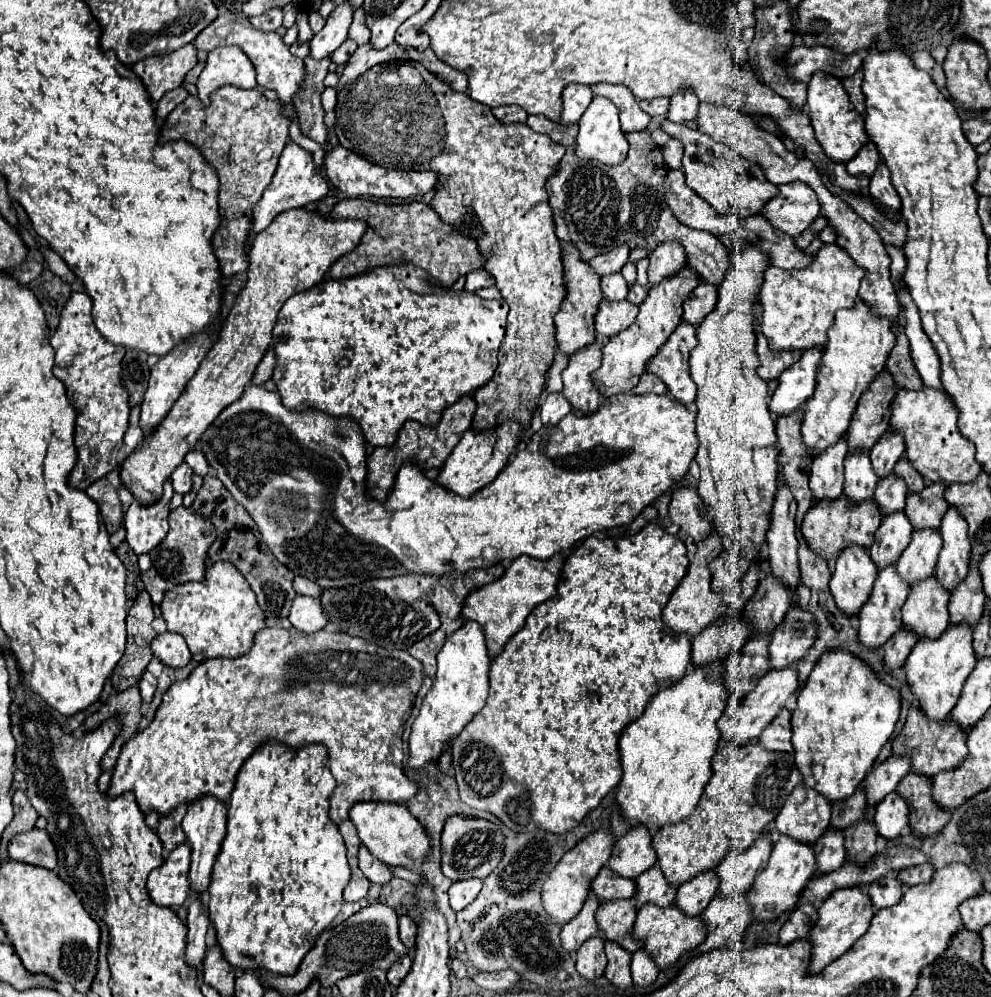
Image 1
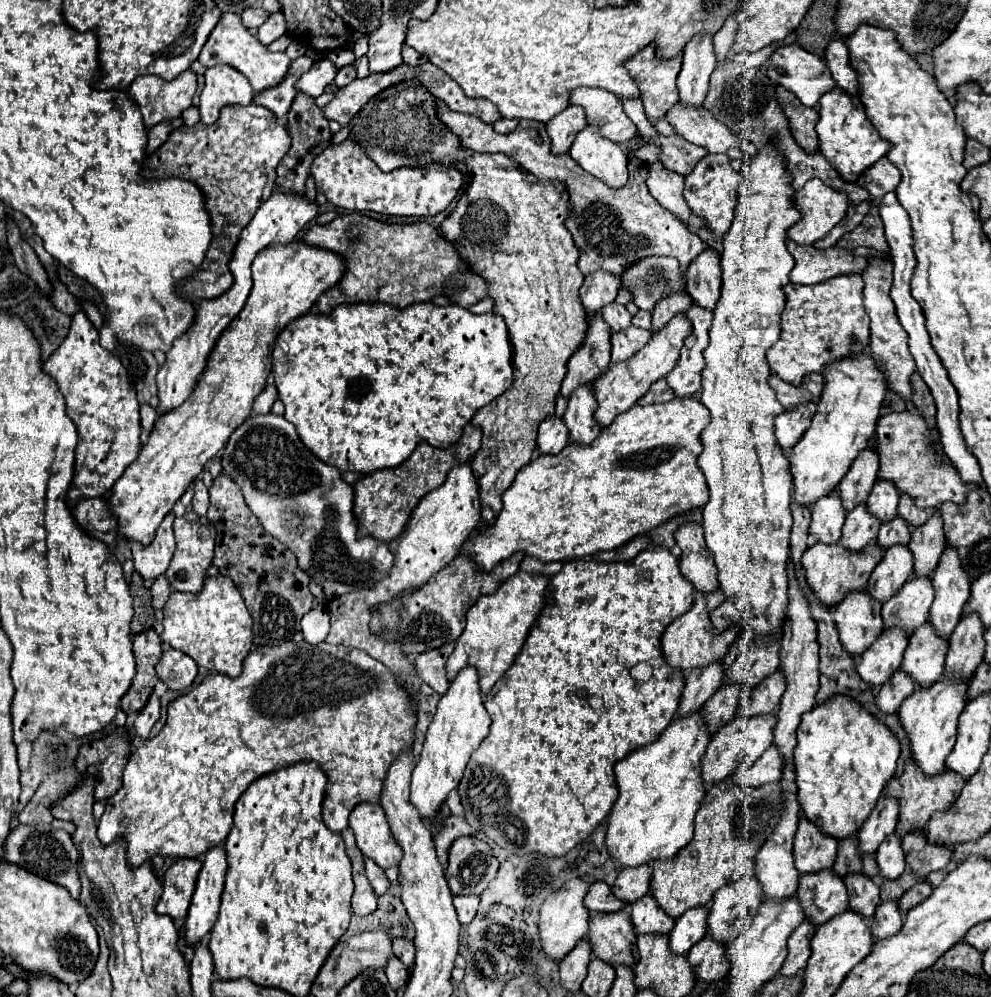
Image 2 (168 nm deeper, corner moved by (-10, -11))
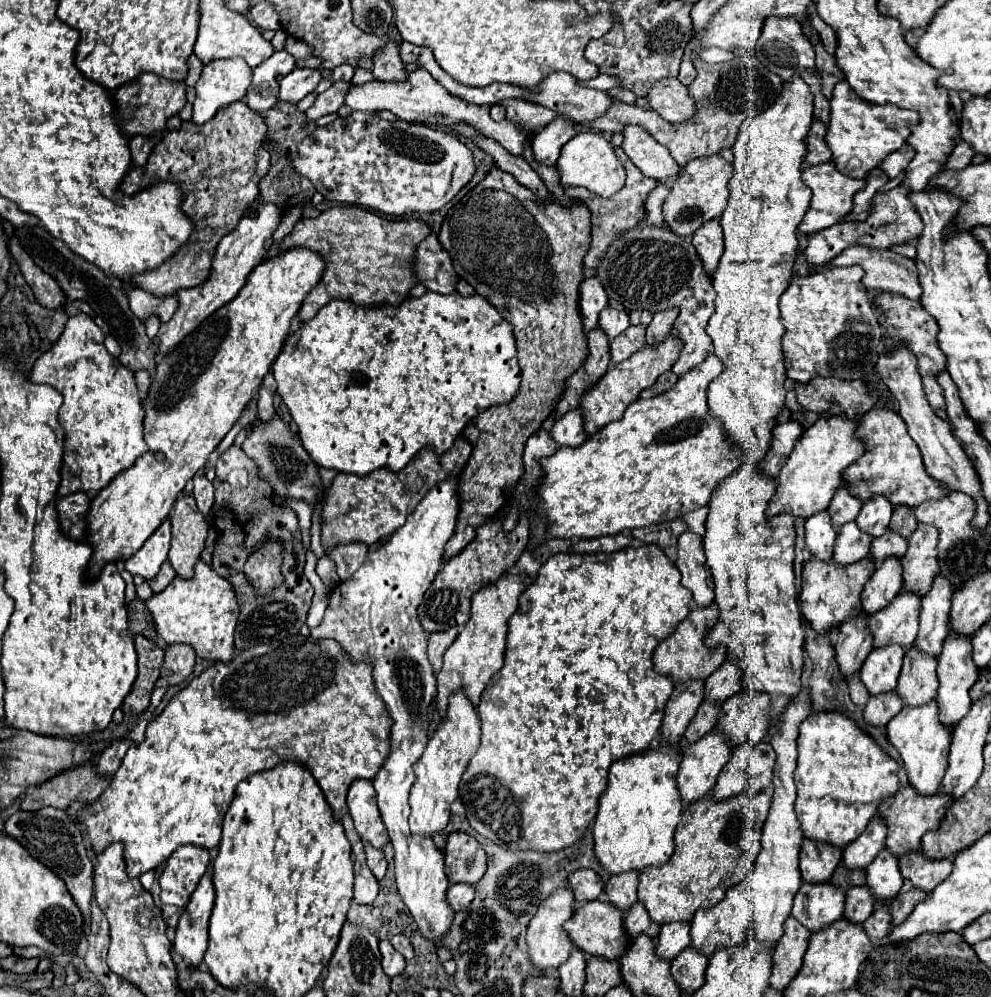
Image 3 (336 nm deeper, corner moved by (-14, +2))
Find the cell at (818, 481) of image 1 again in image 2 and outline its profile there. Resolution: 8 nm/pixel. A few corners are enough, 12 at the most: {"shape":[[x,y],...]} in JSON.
{"shape":[[838,492],[812,508],[810,536],[836,544],[844,512]]}

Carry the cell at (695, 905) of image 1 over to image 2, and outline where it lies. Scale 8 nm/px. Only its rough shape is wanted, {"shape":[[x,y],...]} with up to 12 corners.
{"shape":[[690,908],[676,920],[670,954],[688,950],[706,934],[708,908]]}

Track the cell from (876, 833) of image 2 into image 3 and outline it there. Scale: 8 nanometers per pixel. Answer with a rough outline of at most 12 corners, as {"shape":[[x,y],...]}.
{"shape":[[876,813],[844,847],[844,865],[868,867],[884,847],[886,821]]}

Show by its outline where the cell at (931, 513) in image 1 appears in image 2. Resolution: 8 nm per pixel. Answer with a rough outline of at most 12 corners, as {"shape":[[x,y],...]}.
{"shape":[[940,516],[914,528],[914,574],[930,576],[946,548]]}

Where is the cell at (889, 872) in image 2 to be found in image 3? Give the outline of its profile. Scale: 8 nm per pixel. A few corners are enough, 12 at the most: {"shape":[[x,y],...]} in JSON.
{"shape":[[884,847],[866,869],[866,885],[878,901],[902,887],[898,857]]}

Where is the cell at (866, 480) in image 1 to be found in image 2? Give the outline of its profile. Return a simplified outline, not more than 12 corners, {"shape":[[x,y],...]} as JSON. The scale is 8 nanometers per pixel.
{"shape":[[864,504],[846,514],[840,544],[862,552],[880,522]]}

